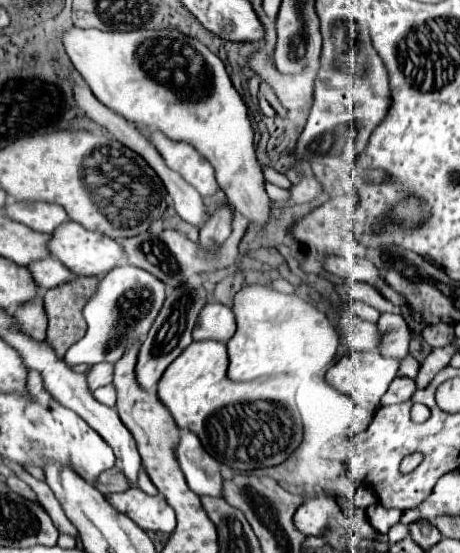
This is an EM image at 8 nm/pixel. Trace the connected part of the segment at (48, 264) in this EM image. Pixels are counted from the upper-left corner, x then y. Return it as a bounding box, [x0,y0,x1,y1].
[28,258,76,290]

